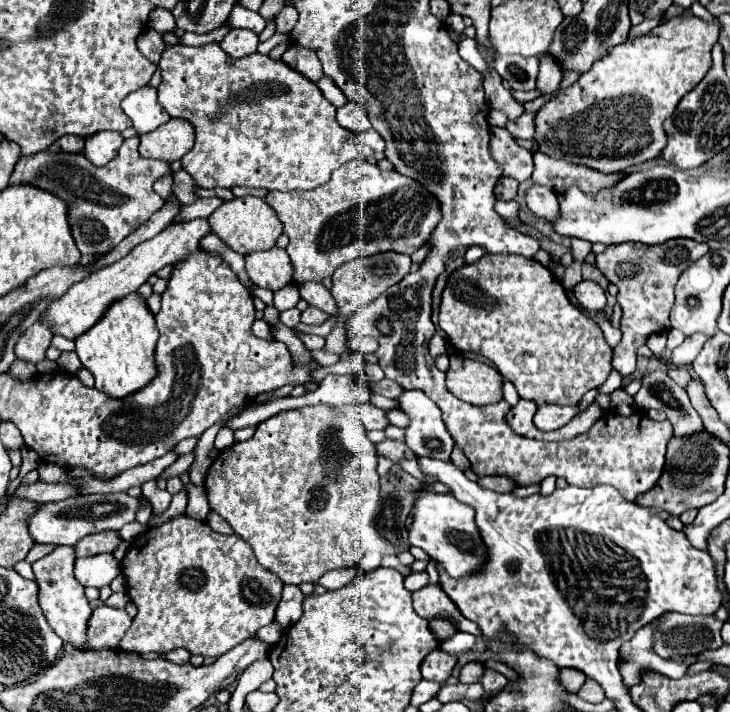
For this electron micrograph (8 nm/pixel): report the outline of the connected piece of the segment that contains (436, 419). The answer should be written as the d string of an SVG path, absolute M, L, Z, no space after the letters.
M407 390L397 400L401 402L401 410L411 420L405 432L407 446L417 456L451 462L451 450L455 442L443 424L437 404L429 400L421 390Z

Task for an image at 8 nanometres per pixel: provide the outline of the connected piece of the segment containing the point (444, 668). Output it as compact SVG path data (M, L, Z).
M435 648L421 662L421 674L423 674L423 678L435 680L435 682L441 684L445 678L451 676L451 670L453 670L455 662L457 662L457 656L455 654L443 652L441 648Z

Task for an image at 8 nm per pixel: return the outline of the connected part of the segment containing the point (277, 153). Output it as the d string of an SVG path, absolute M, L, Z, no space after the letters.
M217 42L213 44L205 44L205 46L169 46L163 50L161 60L159 60L159 70L161 70L161 84L159 84L159 104L169 112L171 118L183 118L187 122L193 124L195 128L195 146L189 150L189 154L185 154L181 158L181 166L185 172L191 174L193 182L199 188L233 188L233 186L249 186L249 188L267 188L267 190L281 190L281 192L289 192L289 190L311 190L317 186L323 186L325 182L329 182L331 172L335 168L339 168L345 162L351 162L359 156L357 152L357 136L345 128L341 128L335 120L335 106L331 102L325 100L325 96L321 94L321 90L307 80L305 76L301 76L297 70L289 68L285 62L273 62L269 56L263 54L251 54L245 56L241 60L233 60L229 56L225 56L225 52L221 50L221 46Z

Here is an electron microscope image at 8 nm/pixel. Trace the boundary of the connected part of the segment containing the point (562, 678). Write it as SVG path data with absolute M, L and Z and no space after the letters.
M564 668L560 670L559 681L571 693L576 694L586 680L585 675L578 670Z

